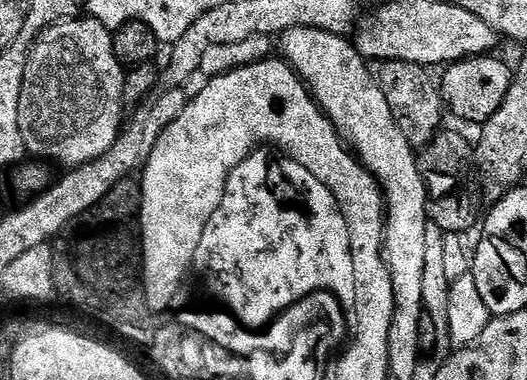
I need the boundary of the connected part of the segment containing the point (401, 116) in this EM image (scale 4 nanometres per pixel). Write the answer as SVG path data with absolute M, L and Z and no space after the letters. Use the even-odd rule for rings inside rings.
M383 60L382 62L369 62L369 71L373 74L375 84L379 84L379 92L387 96L387 104L391 104L391 112L403 132L403 136L414 146L414 148L424 148L429 145L430 140L442 129L441 110L443 114L443 103L441 91L428 69L419 64L407 64L403 60Z

